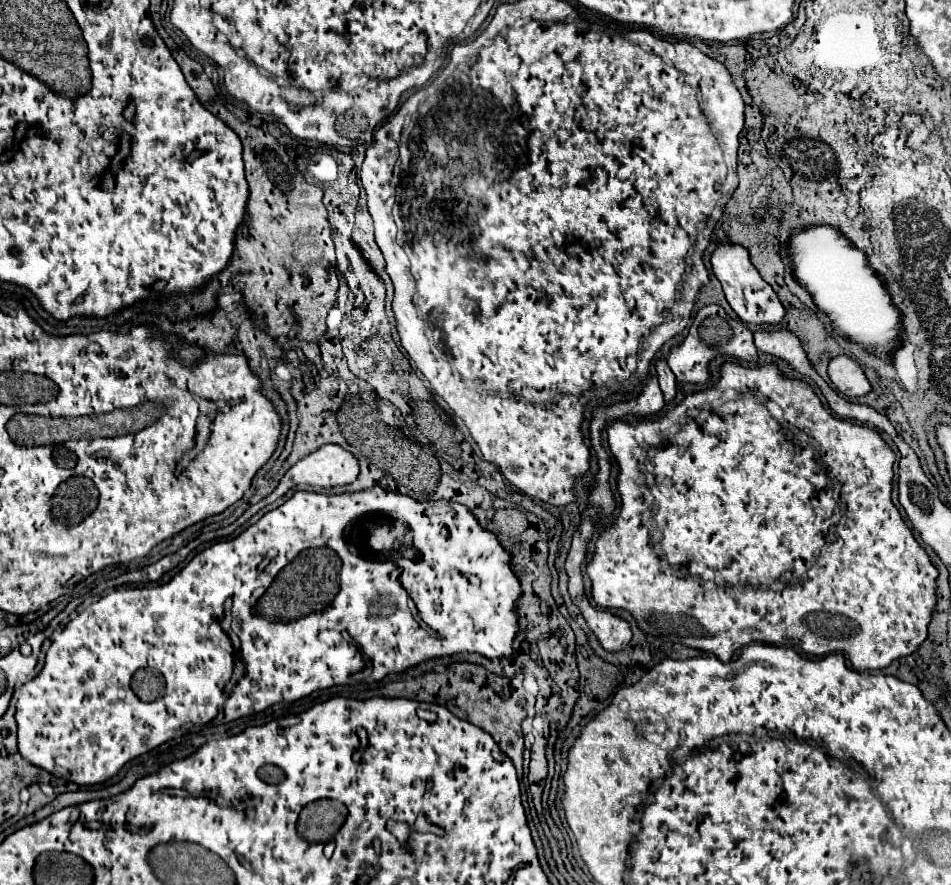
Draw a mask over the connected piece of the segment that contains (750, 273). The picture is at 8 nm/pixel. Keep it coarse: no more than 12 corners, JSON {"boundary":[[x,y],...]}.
{"boundary":[[720,245],[712,271],[732,311],[780,325],[784,305],[740,245]]}

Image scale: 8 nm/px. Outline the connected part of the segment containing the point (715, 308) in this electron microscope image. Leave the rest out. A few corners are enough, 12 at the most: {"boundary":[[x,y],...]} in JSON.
{"boundary":[[720,305],[696,313],[668,365],[704,385],[710,361],[758,363],[752,331]]}

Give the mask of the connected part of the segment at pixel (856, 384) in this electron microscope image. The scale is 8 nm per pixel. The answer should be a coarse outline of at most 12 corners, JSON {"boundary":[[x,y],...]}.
{"boundary":[[834,357],[828,377],[846,397],[870,391],[862,367]]}

